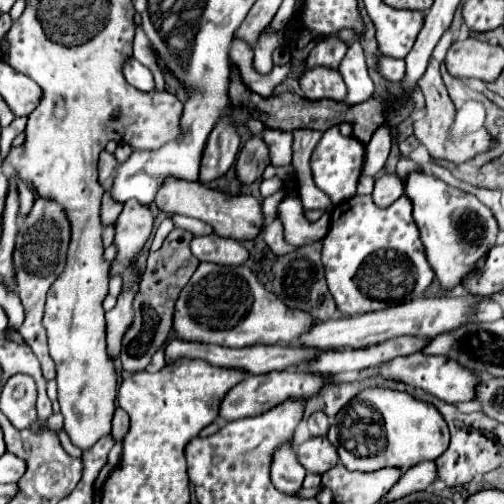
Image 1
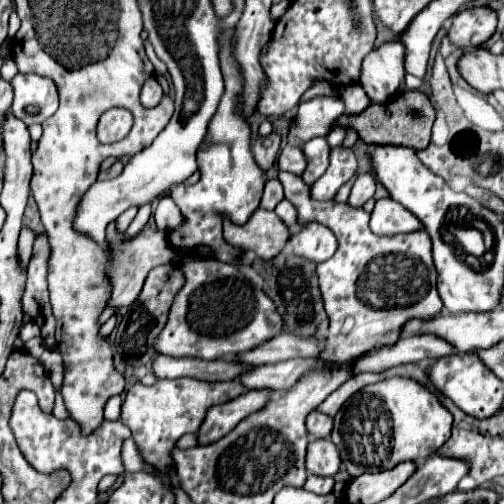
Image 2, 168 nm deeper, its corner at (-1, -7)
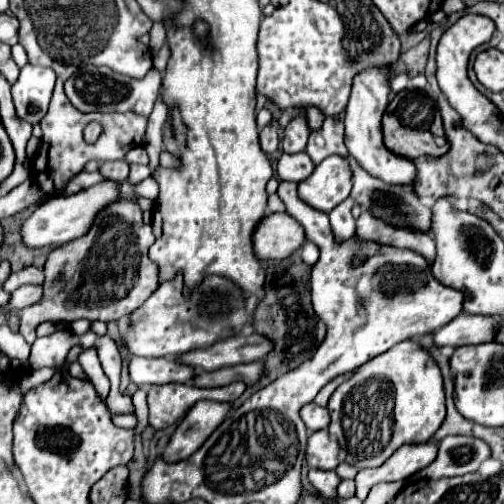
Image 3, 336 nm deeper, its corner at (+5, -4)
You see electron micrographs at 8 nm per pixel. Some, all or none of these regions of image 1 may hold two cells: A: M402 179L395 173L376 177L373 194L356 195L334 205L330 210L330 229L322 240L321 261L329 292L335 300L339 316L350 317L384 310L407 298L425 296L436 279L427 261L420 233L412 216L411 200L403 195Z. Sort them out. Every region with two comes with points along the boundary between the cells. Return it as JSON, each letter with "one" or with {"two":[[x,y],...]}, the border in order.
{"A":{"two":[[372,195],[372,201],[379,207],[386,207],[401,195],[404,195]]}}

